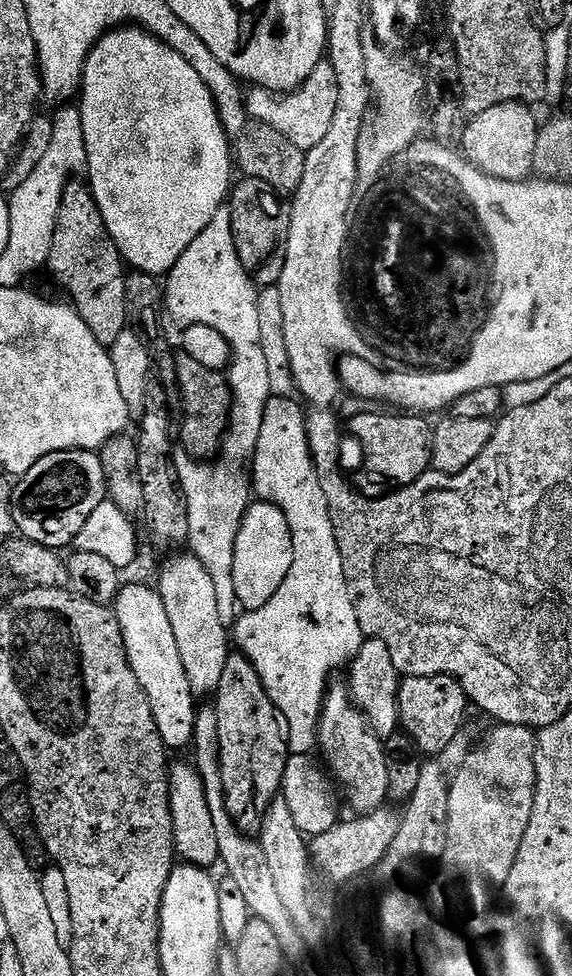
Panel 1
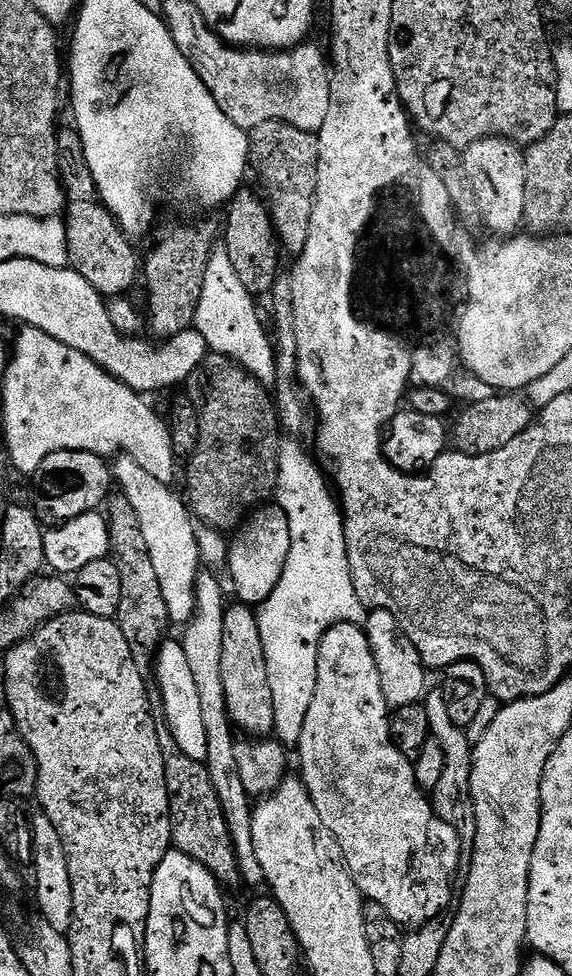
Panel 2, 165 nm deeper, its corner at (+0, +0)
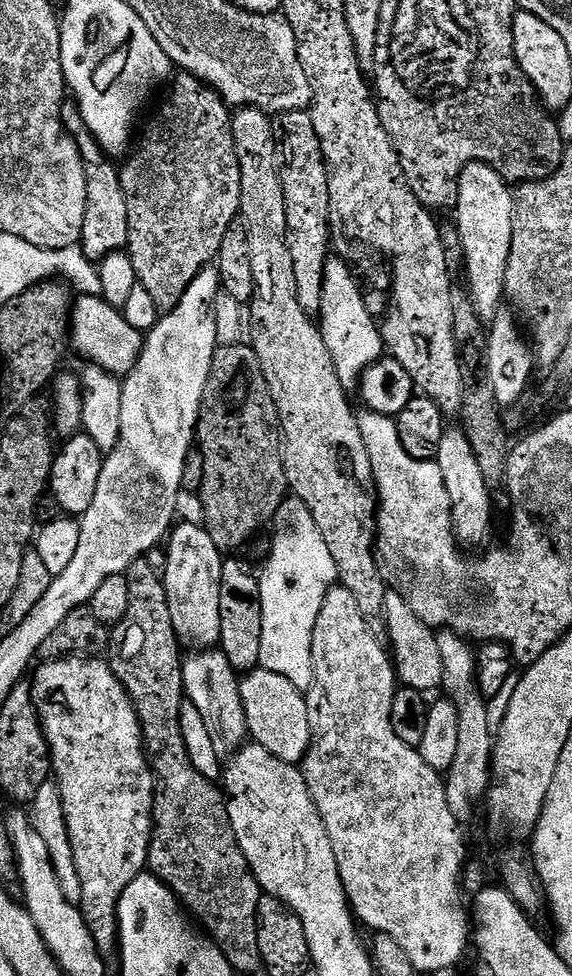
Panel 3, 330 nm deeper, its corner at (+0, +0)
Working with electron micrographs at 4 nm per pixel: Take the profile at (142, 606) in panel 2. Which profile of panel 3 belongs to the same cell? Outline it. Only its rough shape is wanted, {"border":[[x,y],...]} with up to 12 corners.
{"border":[[130,569],[124,664],[162,783],[148,868],[225,952],[258,940],[262,889],[225,793],[180,724],[165,577]]}

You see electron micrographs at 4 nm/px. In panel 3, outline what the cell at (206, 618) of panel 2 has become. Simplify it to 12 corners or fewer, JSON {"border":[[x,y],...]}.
{"border":[[177,523],[166,587],[185,641],[220,640],[225,553]]}

